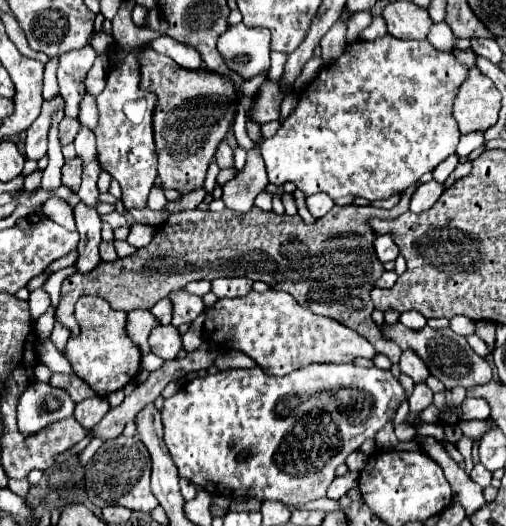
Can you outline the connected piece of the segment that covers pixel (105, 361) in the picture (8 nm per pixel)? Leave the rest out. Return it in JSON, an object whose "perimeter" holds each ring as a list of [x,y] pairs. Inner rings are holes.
{"perimeter":[[[82,296],[76,302],[74,316],[78,320],[80,334],[68,338],[66,352],[64,352],[64,356],[68,358],[72,370],[98,396],[108,396],[108,394],[112,394],[116,390],[122,390],[142,370],[142,364],[140,364],[142,362],[142,352],[130,340],[130,336],[126,334],[128,314],[112,310],[110,304],[106,304],[106,300],[102,300],[102,298]]]}

